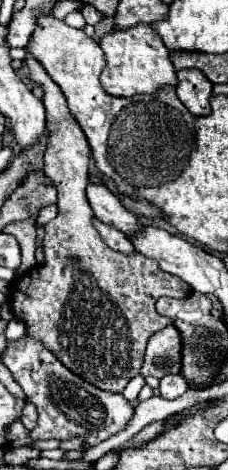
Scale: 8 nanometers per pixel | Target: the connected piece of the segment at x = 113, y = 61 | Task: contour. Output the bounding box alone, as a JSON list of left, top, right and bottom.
[101,25,177,97]

